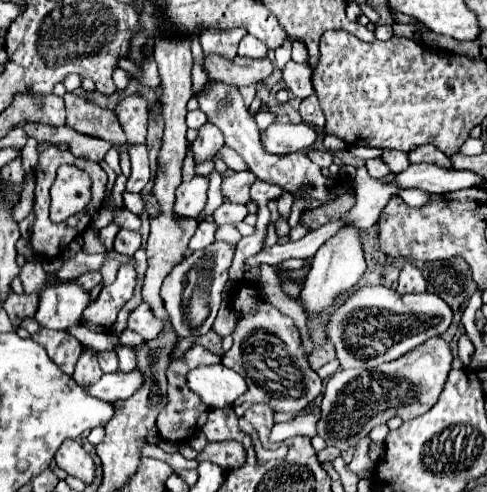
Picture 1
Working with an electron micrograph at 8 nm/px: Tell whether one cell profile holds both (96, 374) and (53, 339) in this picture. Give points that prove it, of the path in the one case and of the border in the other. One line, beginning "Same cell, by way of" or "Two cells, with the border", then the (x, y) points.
Two cells, with the border (72, 377), (75, 372), (76, 364), (78, 363), (78, 360), (80, 359), (80, 356), (82, 355), (84, 348)

